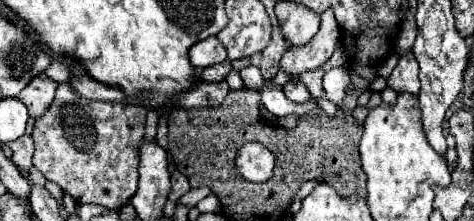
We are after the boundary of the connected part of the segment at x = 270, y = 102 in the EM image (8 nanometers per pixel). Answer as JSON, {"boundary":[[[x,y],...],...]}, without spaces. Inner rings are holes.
{"boundary":[[[266,82],[266,84],[260,88],[260,100],[262,100],[262,104],[268,108],[268,112],[272,112],[276,118],[286,116],[286,114],[304,116],[304,114],[316,114],[316,112],[320,112],[320,106],[318,106],[316,102],[294,104],[294,102],[286,100],[282,88],[280,88],[280,86],[274,86],[272,82]]]}

